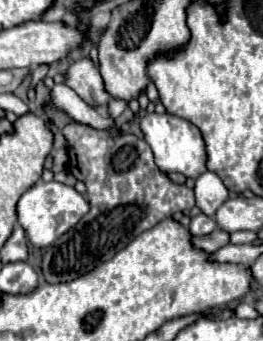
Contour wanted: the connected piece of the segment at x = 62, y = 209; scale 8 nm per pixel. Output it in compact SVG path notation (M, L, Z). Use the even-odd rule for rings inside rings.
M36 182L30 190L26 190L18 200L18 222L26 230L28 240L36 248L50 246L54 240L58 240L64 232L74 228L78 220L90 210L88 200L74 188L60 182Z

